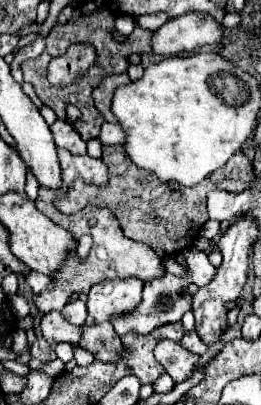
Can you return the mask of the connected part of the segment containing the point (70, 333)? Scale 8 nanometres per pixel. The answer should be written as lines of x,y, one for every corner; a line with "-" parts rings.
59,312
43,314
41,324
39,324
39,330
41,330
41,336
49,344
59,344
59,342
77,344
81,340
81,328
69,324

